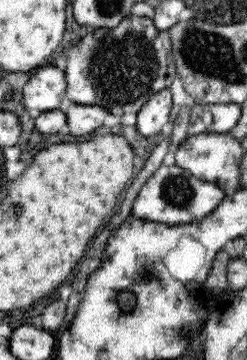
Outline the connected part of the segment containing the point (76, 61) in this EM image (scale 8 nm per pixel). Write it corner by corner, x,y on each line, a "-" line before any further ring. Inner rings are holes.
131,16
113,28
93,29
66,53
66,97
78,105
98,105
110,114
136,113
149,97
170,87
178,77
170,34
155,27
152,18

